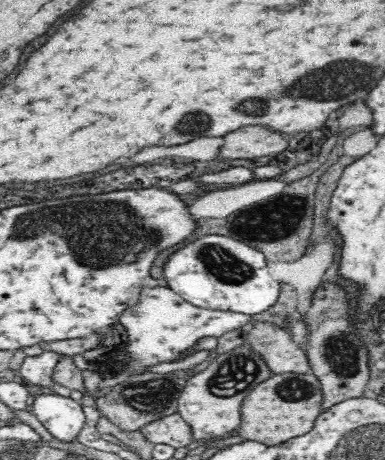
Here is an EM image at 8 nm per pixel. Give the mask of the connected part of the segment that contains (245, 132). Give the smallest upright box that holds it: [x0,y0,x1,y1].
[217,127,286,159]

